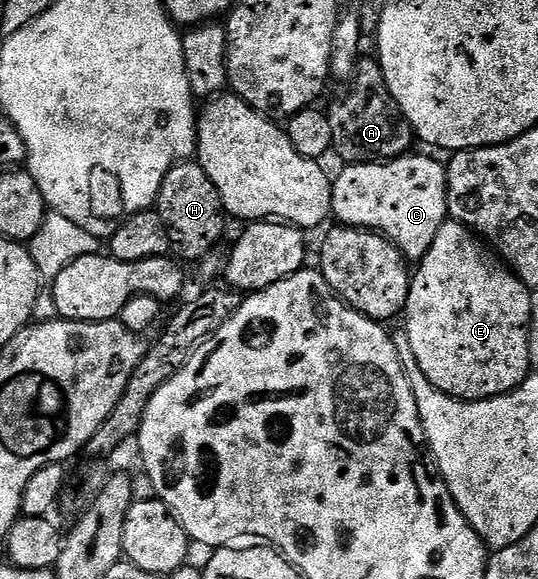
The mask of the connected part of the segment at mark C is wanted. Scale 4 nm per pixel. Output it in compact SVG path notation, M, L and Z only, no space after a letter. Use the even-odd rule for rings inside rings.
M406 155L396 157L394 161L366 163L364 165L345 165L333 182L333 212L334 218L343 225L356 229L371 229L386 237L403 256L406 262L420 263L431 251L431 243L435 243L435 235L439 235L439 227L449 217L447 203L447 172L446 166L441 165L433 157L413 157Z

